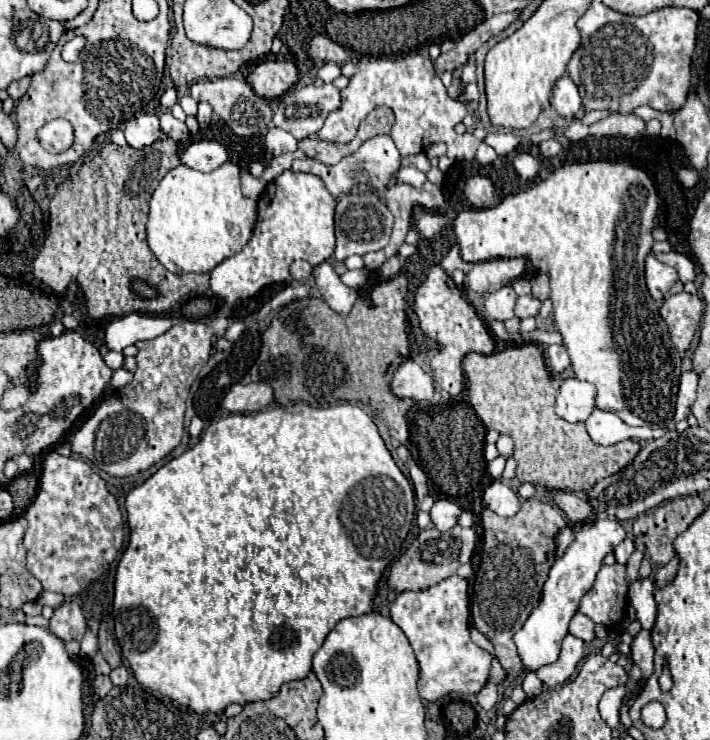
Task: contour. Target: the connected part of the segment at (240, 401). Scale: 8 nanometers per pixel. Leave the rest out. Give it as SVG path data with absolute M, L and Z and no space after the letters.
M236 383L222 399L222 409L228 413L256 413L274 401L274 391L266 383Z

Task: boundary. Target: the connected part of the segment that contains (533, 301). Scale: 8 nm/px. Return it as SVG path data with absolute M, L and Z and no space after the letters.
M532 293L524 295L524 297L518 297L518 301L516 301L516 317L518 319L526 319L526 317L538 315L540 305L542 305L542 301L536 299Z

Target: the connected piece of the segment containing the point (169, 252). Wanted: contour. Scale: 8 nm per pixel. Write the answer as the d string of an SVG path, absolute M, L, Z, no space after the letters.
M224 163L210 173L196 171L186 165L178 165L168 171L160 181L150 199L150 215L148 215L148 245L156 259L172 273L210 273L218 263L226 257L244 249L244 245L252 237L252 229L256 225L256 201L246 199L240 189L240 169L234 163Z

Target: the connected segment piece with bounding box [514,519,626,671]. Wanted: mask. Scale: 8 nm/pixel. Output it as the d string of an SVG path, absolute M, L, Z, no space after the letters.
M596 519L590 525L584 525L576 531L574 543L568 547L562 559L554 561L550 567L550 575L542 589L542 599L538 607L530 613L524 627L514 635L518 653L522 657L522 663L526 669L536 671L542 665L554 663L560 655L560 645L564 637L568 635L568 623L578 611L580 599L590 591L594 585L596 573L602 565L602 559L606 553L612 553L612 547L622 543L626 537L624 527L616 519Z

